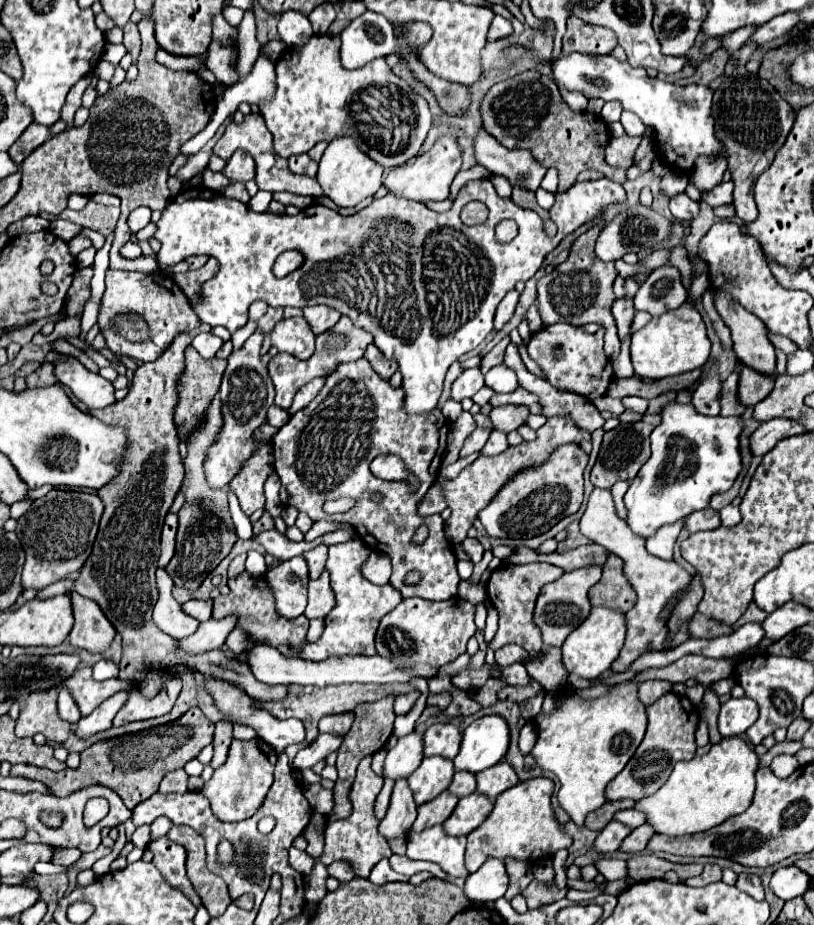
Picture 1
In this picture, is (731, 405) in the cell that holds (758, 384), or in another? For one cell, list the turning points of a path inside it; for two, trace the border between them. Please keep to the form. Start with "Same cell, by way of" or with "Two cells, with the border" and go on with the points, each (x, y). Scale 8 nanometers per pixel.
Two cells, with the border (740, 373), (738, 383), (738, 395), (740, 401), (744, 405), (748, 406)

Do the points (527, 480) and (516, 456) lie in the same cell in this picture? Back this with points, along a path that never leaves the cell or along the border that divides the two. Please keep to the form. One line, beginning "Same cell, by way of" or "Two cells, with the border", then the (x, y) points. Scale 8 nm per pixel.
Two cells, with the border (493, 500), (504, 488), (504, 485), (512, 481), (516, 475), (519, 475), (526, 469), (543, 465), (554, 454), (554, 451), (557, 450)

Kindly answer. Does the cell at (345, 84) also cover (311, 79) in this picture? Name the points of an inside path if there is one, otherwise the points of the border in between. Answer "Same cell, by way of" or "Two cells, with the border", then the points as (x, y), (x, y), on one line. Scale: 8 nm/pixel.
Same cell, by way of (314, 76)

